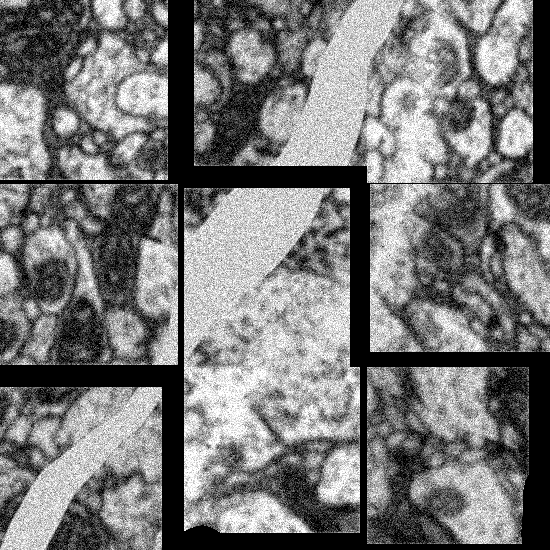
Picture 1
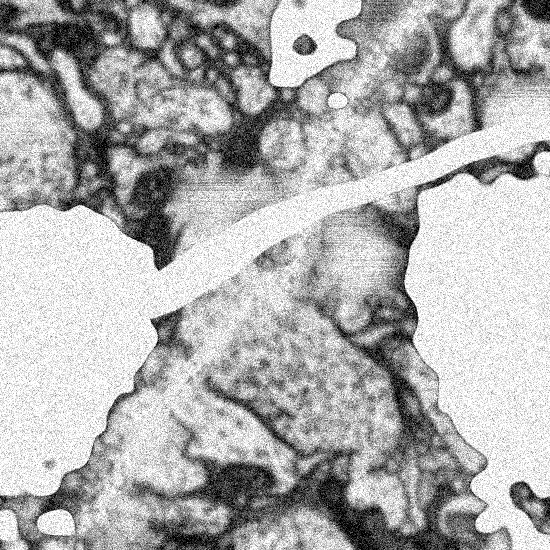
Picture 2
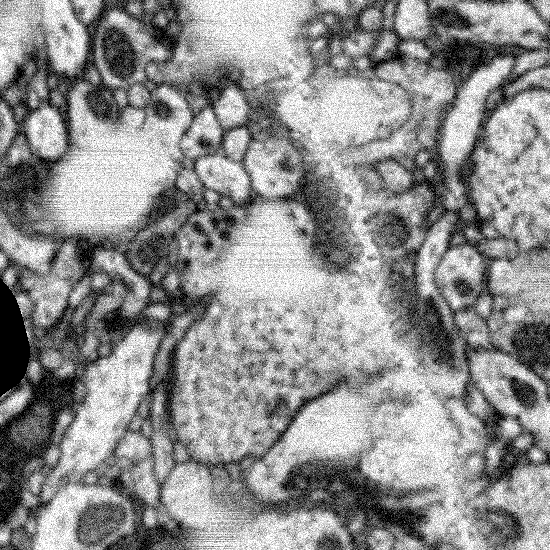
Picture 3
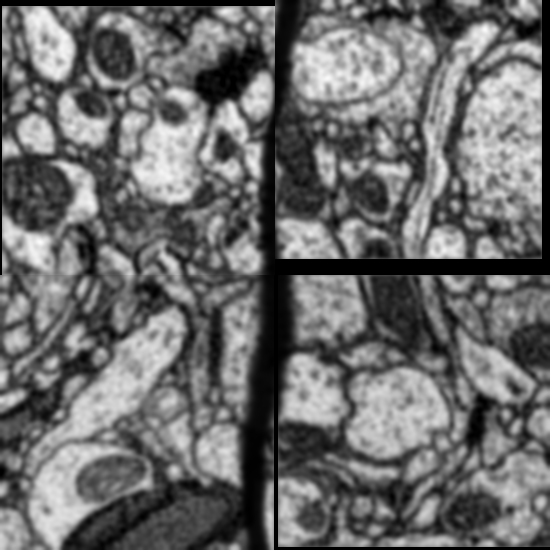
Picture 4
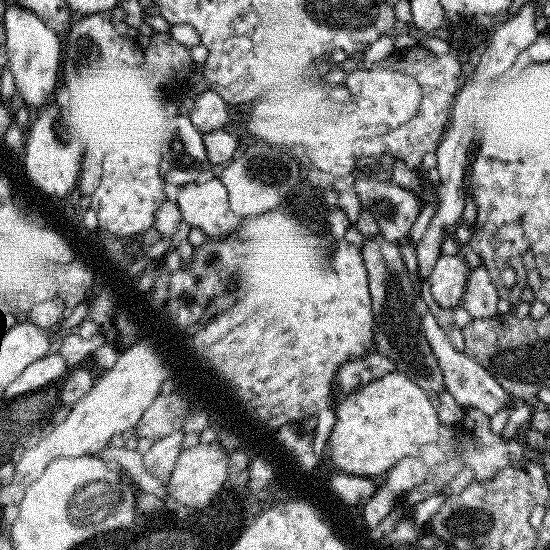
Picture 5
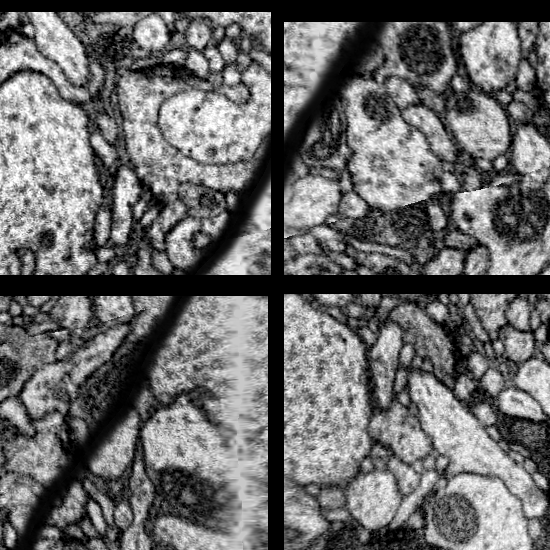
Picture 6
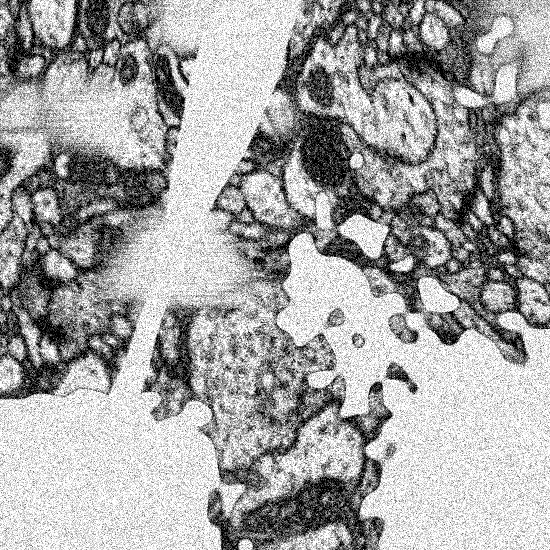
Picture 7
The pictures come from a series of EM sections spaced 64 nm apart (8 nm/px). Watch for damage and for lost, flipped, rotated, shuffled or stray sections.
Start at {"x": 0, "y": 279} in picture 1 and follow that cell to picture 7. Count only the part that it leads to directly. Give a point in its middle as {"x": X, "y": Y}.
{"x": 534, "y": 304}

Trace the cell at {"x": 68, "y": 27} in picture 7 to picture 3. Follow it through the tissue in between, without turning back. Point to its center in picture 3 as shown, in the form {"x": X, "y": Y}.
{"x": 67, "y": 37}

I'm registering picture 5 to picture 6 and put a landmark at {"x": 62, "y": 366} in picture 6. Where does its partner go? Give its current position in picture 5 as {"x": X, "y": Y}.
{"x": 458, "y": 353}

